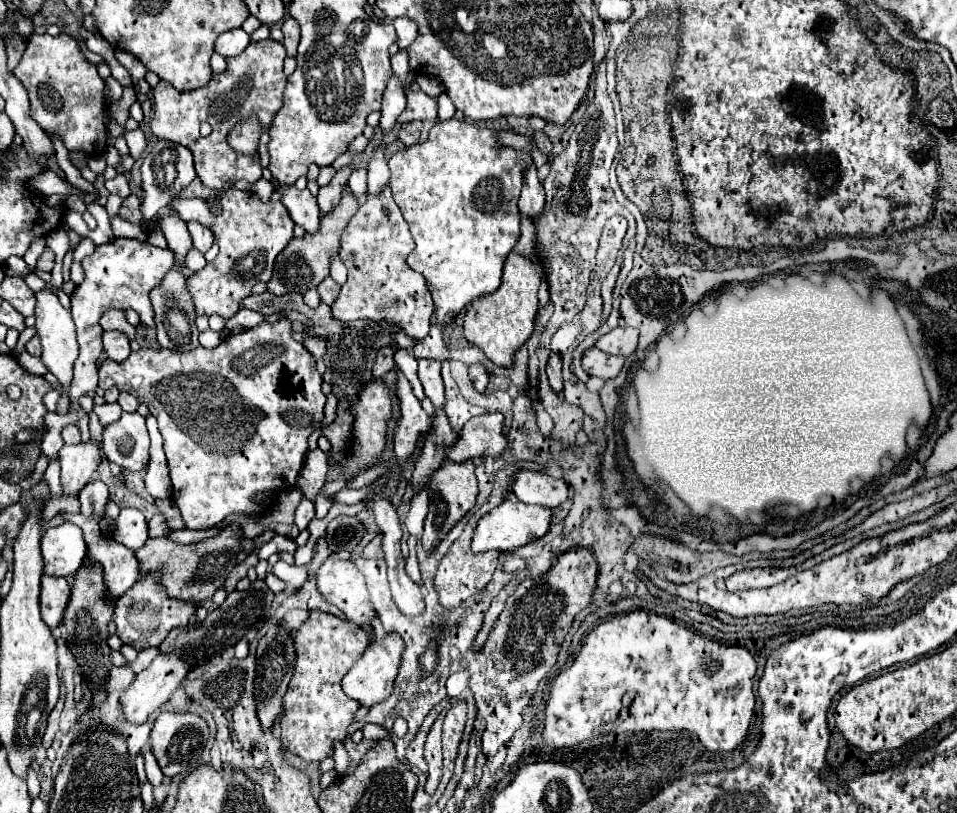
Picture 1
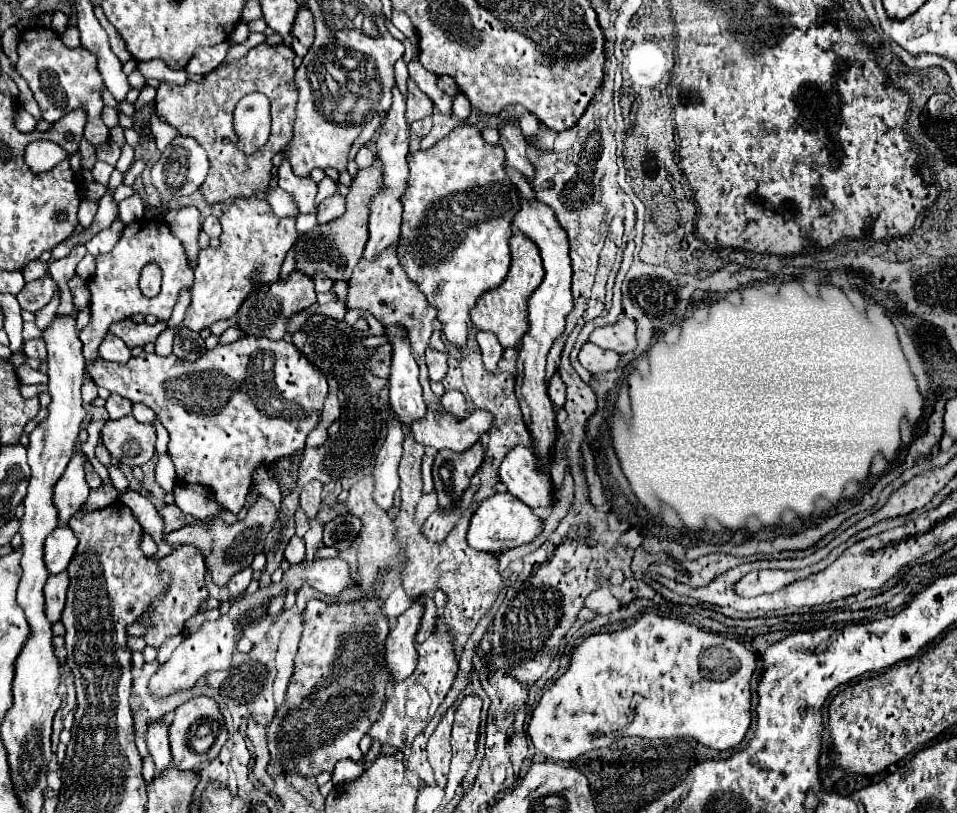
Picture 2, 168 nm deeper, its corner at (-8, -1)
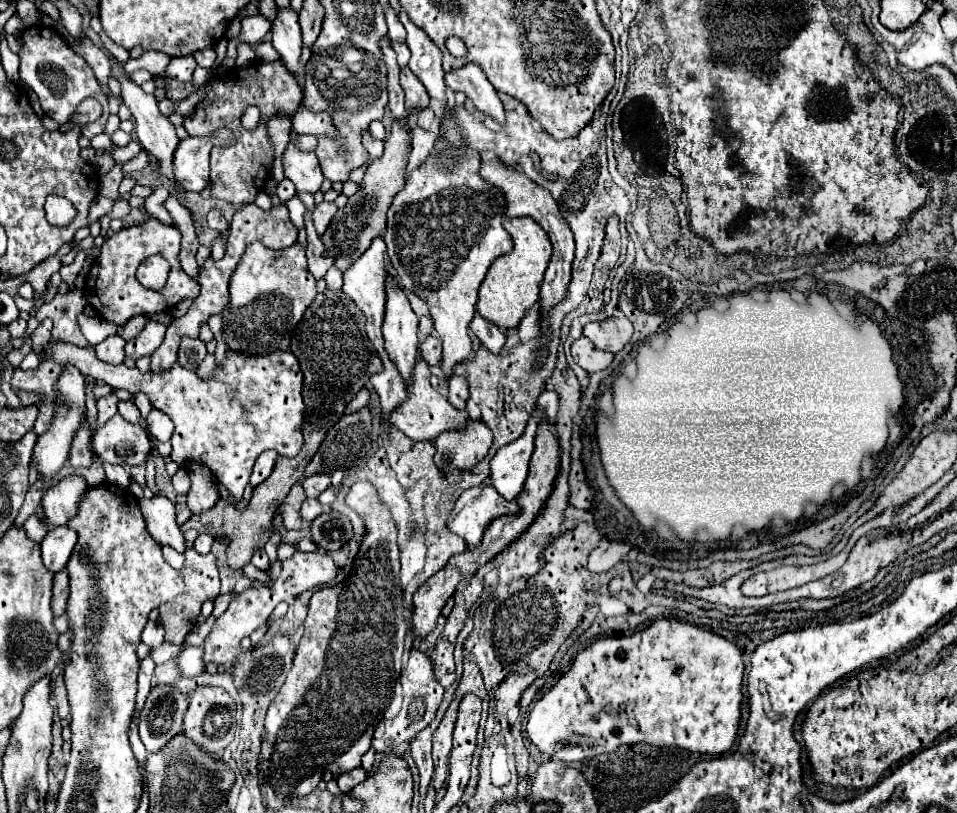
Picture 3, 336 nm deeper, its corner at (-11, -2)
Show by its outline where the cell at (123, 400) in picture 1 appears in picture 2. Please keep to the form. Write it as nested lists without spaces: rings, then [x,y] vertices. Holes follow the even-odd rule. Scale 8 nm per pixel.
[[[135,403],[135,405],[133,405],[133,417],[135,417],[137,421],[141,421],[141,423],[153,423],[153,421],[157,419],[155,411],[149,409],[147,405],[141,405],[141,403]]]

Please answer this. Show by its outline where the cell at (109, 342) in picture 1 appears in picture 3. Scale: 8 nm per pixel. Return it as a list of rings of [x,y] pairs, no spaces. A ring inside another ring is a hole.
[[[118,334],[116,336],[108,336],[104,342],[100,342],[94,350],[96,350],[96,356],[108,364],[122,364],[126,360],[124,356],[124,338],[120,338]]]

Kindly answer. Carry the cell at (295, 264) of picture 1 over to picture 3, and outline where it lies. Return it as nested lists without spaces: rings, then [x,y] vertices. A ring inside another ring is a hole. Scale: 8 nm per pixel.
[[[392,128],[390,136],[384,142],[384,154],[382,158],[370,162],[364,180],[360,184],[360,190],[348,198],[348,204],[336,212],[332,218],[328,230],[322,236],[322,244],[326,248],[326,256],[334,258],[334,266],[344,272],[348,266],[358,260],[368,246],[372,244],[372,238],[380,236],[386,230],[386,212],[392,204],[394,194],[404,186],[404,168],[406,158],[410,152],[410,136],[402,128]]]

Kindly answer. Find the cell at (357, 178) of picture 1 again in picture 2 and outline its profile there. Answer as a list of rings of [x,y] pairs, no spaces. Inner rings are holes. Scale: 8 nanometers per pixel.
[[[363,145],[363,147],[359,149],[359,153],[357,153],[355,161],[357,161],[359,169],[365,169],[365,167],[371,167],[371,163],[373,163],[373,153],[371,153],[371,149],[369,149],[367,145]]]

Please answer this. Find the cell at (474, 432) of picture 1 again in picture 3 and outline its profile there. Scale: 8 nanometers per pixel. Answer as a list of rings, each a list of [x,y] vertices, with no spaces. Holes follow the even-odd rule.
[[[420,356],[416,370],[414,370],[414,384],[408,388],[408,400],[400,404],[400,408],[394,410],[394,414],[390,416],[390,424],[398,430],[402,430],[408,438],[418,440],[418,442],[430,442],[436,440],[436,436],[440,436],[442,432],[450,432],[450,430],[460,430],[464,428],[464,424],[468,424],[470,416],[466,410],[456,410],[452,404],[448,404],[448,400],[430,386],[430,368],[424,362],[424,358]]]

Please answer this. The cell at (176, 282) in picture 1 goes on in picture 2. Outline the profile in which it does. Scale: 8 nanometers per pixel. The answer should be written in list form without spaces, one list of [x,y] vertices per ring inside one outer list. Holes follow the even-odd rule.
[[[181,327],[177,333],[177,339],[173,343],[173,353],[179,359],[185,361],[197,361],[201,357],[201,353],[205,353],[205,341],[201,339],[199,333],[195,331],[187,331],[187,327]]]

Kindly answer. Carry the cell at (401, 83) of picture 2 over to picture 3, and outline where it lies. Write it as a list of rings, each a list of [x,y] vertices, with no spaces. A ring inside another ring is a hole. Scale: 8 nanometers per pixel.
[[[392,42],[392,48],[394,48],[396,56],[398,56],[398,66],[400,66],[400,68],[408,66],[408,60],[410,60],[410,50],[408,50],[408,46],[406,46],[406,44],[400,44],[400,42]]]

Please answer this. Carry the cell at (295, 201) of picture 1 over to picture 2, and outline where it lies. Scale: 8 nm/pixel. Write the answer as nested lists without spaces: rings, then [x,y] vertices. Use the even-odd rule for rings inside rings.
[[[283,161],[281,167],[279,167],[279,187],[295,197],[299,213],[315,211],[317,183],[311,177],[295,175],[291,165],[289,165],[289,161]]]

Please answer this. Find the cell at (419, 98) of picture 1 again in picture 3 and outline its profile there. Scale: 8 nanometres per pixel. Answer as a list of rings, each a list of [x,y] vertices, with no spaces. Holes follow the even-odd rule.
[[[402,68],[400,70],[400,84],[406,92],[406,108],[412,114],[418,114],[420,110],[428,108],[430,104],[430,96],[426,92],[426,88],[420,84],[420,80],[410,72],[410,68]]]

